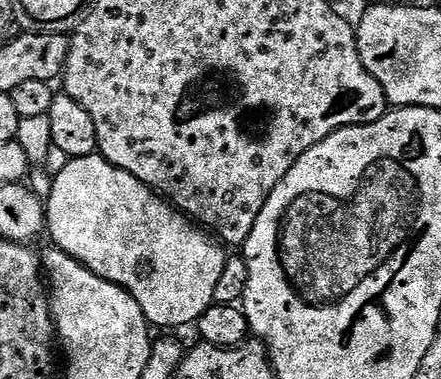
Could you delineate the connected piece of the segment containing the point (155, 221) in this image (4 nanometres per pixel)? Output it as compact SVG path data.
M98 155L70 158L66 167L60 173L54 174L53 178L52 193L45 200L45 229L48 234L51 232L51 237L55 240L52 241L54 248L62 249L70 257L75 257L86 269L92 269L101 279L126 289L147 317L148 326L154 327L156 330L158 330L157 328L163 329L159 331L179 331L175 329L181 328L182 325L194 326L199 317L205 315L207 308L215 304L217 283L221 276L221 270L224 269L227 262L228 254L225 252L224 246L210 232L200 228L187 214L179 212L170 201L160 197L155 190L145 183L141 183L129 171L121 171L116 165Z

